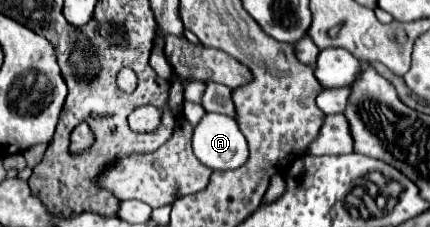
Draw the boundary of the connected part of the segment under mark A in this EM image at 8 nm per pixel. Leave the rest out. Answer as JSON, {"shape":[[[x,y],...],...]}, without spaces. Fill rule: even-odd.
{"shape":[[[204,113],[192,135],[194,155],[210,169],[238,169],[248,159],[248,145],[228,115]]]}

